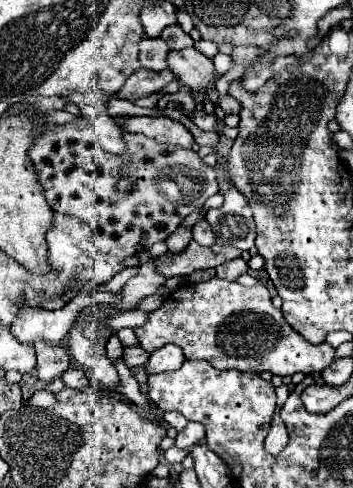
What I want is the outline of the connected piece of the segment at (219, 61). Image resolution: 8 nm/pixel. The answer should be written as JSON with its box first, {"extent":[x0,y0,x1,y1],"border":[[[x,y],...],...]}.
{"extent":[213,53,233,73],"border":[[[217,53],[213,57],[213,63],[215,63],[217,73],[227,73],[231,69],[231,65],[233,65],[233,57],[231,55],[225,55],[225,53]]]}

